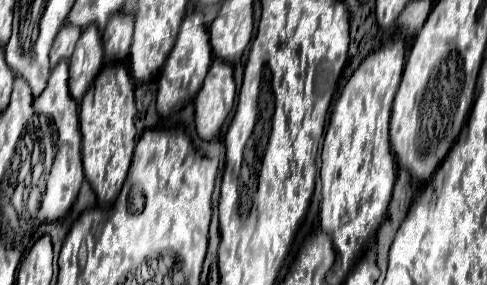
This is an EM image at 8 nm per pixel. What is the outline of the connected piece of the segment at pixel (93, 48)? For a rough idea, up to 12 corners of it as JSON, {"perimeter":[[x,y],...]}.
{"perimeter":[[85,28],[69,60],[69,90],[77,102],[99,74],[99,30]]}

